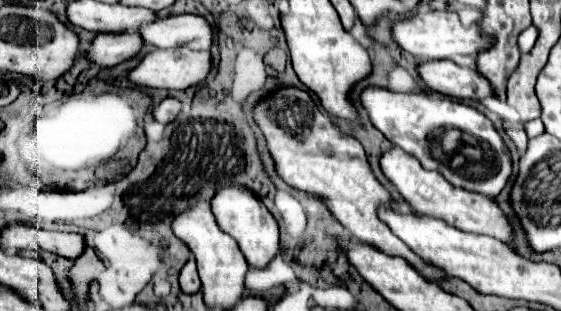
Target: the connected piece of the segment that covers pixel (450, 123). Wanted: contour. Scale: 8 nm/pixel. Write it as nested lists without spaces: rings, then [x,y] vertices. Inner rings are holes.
[[[366,88],[362,94],[362,106],[366,108],[372,124],[398,148],[402,148],[408,154],[414,154],[414,158],[426,168],[440,172],[452,186],[478,192],[490,198],[496,198],[504,186],[508,184],[508,178],[512,174],[512,158],[510,150],[500,136],[500,132],[494,128],[494,124],[480,114],[478,110],[454,102],[448,98],[438,96],[420,96],[420,94],[404,94],[404,92],[390,92],[384,88]]]

